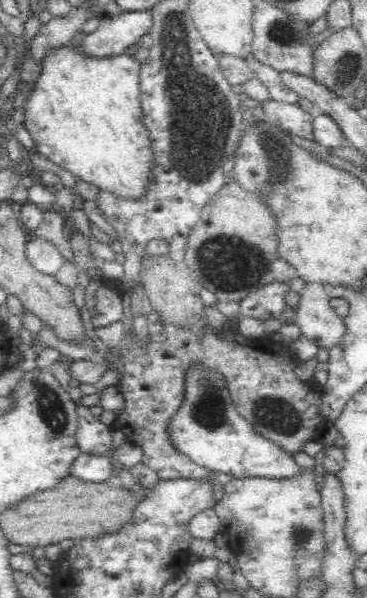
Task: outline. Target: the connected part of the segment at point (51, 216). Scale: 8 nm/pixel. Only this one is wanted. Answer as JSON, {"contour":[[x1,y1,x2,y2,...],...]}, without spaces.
{"contour":[[55,207,44,208,43,221,40,226,34,230,34,237,44,242,49,242,54,245,65,258,65,262,74,263,74,254,70,247,69,240,64,238,64,217,60,215,60,212]]}

